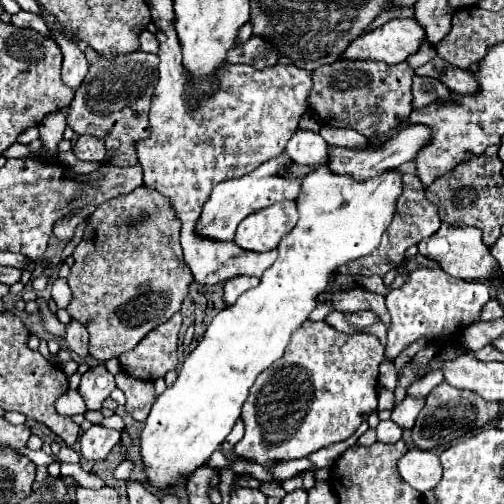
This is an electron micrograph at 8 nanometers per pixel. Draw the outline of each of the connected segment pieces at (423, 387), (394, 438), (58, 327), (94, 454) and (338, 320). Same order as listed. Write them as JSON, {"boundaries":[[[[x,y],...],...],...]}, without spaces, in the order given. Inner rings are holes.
{"boundaries":[[[[440,370],[434,371],[425,377],[415,381],[406,391],[407,396],[425,398],[433,388],[444,381],[443,373]]],[[[386,420],[386,422],[380,422],[376,426],[376,432],[378,432],[378,440],[380,442],[386,442],[386,444],[392,444],[392,442],[398,442],[402,438],[402,428],[392,422],[392,420]]],[[[38,298],[36,302],[38,302],[38,306],[40,306],[40,312],[42,312],[42,318],[44,318],[44,326],[46,326],[46,330],[48,330],[50,334],[58,336],[58,338],[64,338],[64,324],[60,324],[60,320],[48,310],[46,300],[44,300],[44,298]]],[[[90,426],[82,436],[80,436],[80,448],[84,458],[88,460],[104,460],[110,450],[120,442],[120,432],[110,430],[104,426]]],[[[330,312],[326,316],[326,322],[340,332],[346,334],[358,334],[358,332],[370,332],[374,336],[380,338],[380,342],[384,344],[386,338],[386,326],[376,318],[376,314],[372,312],[352,312],[352,314],[344,314],[344,312]]]]}

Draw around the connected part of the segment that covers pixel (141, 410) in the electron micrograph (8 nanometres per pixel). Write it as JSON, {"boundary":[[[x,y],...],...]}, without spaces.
{"boundary":[[[120,372],[116,376],[116,386],[126,394],[126,410],[130,412],[130,416],[138,422],[146,420],[150,414],[150,408],[156,400],[154,384],[132,378],[126,372]]]}

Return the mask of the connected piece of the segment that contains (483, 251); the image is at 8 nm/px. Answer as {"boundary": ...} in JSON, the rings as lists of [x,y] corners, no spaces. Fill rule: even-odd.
{"boundary":[[[442,224],[440,230],[432,236],[426,238],[424,242],[418,244],[418,250],[422,256],[440,262],[442,270],[454,278],[460,280],[482,280],[488,282],[488,278],[498,270],[498,262],[492,258],[488,246],[482,242],[482,234],[474,226],[452,226],[452,224]]]}

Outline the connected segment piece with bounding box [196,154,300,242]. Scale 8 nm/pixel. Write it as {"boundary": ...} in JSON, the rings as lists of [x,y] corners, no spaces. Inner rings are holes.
{"boundary":[[[280,154],[280,156],[264,162],[262,166],[258,166],[256,170],[252,170],[246,176],[240,176],[234,180],[224,180],[224,182],[216,184],[210,198],[206,200],[206,204],[202,208],[198,222],[196,222],[196,232],[208,240],[230,242],[230,240],[234,240],[234,232],[236,232],[238,224],[246,216],[250,216],[252,212],[268,208],[276,202],[296,200],[300,194],[300,182],[298,180],[286,180],[286,178],[274,174],[274,172],[282,170],[284,164],[286,164],[286,154]]]}

